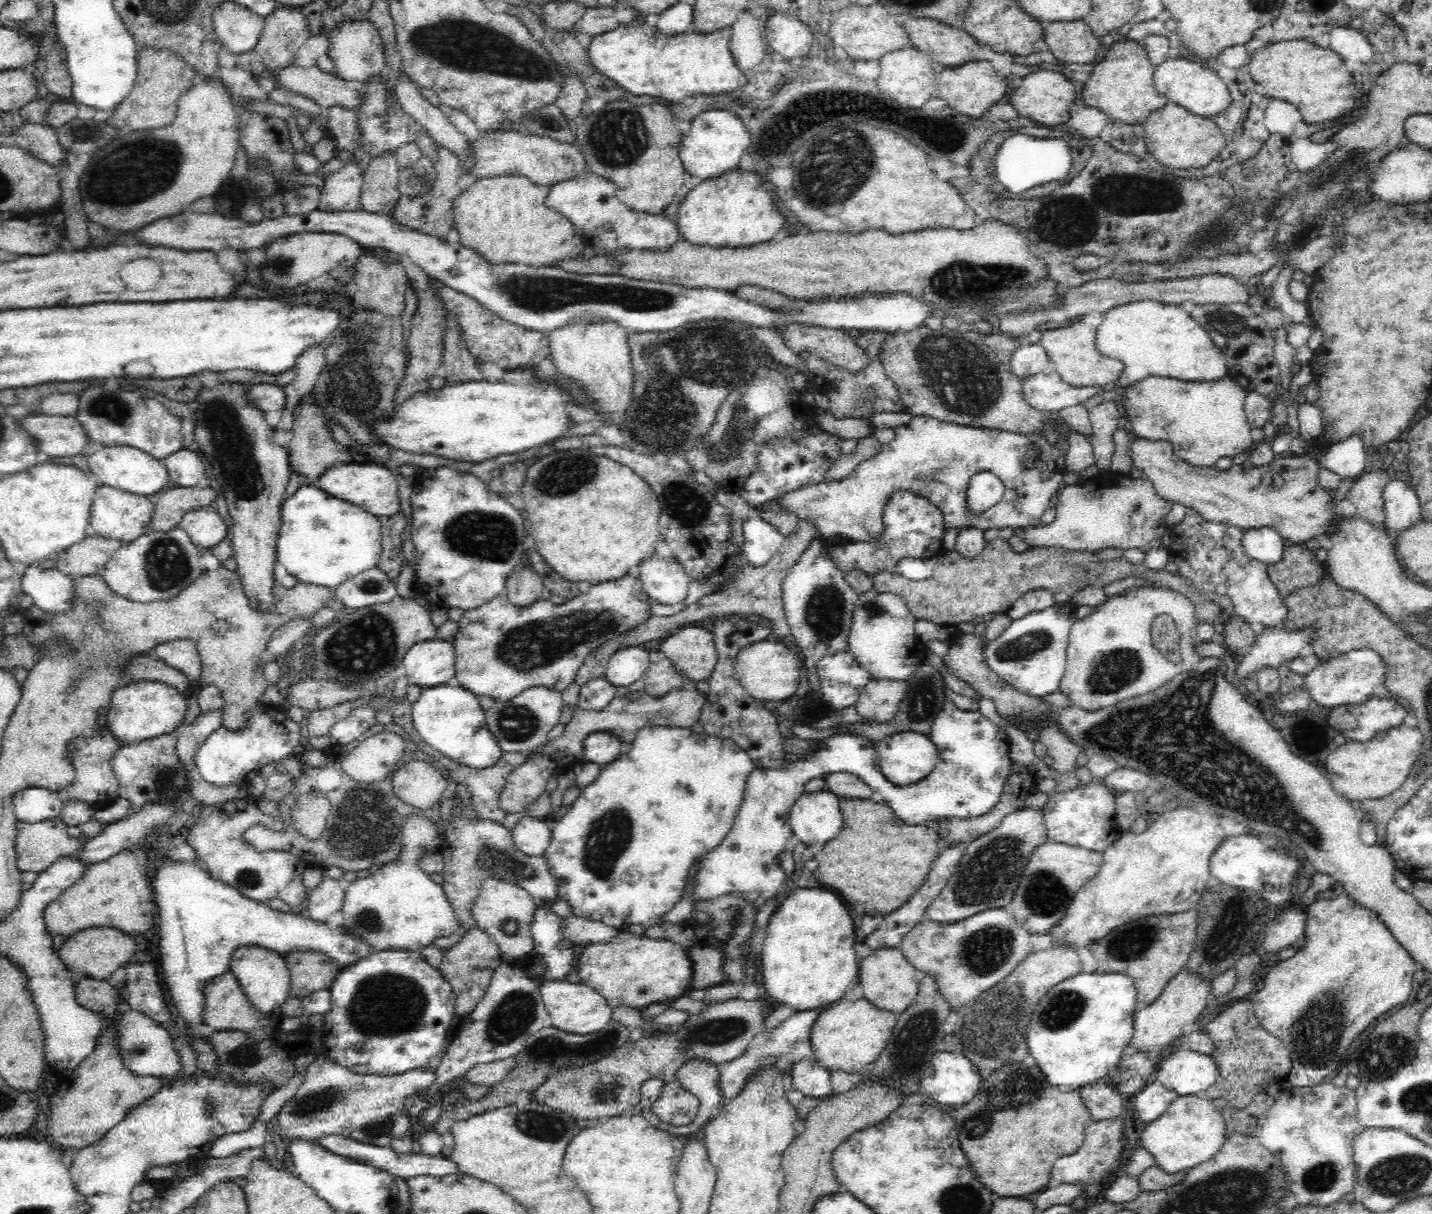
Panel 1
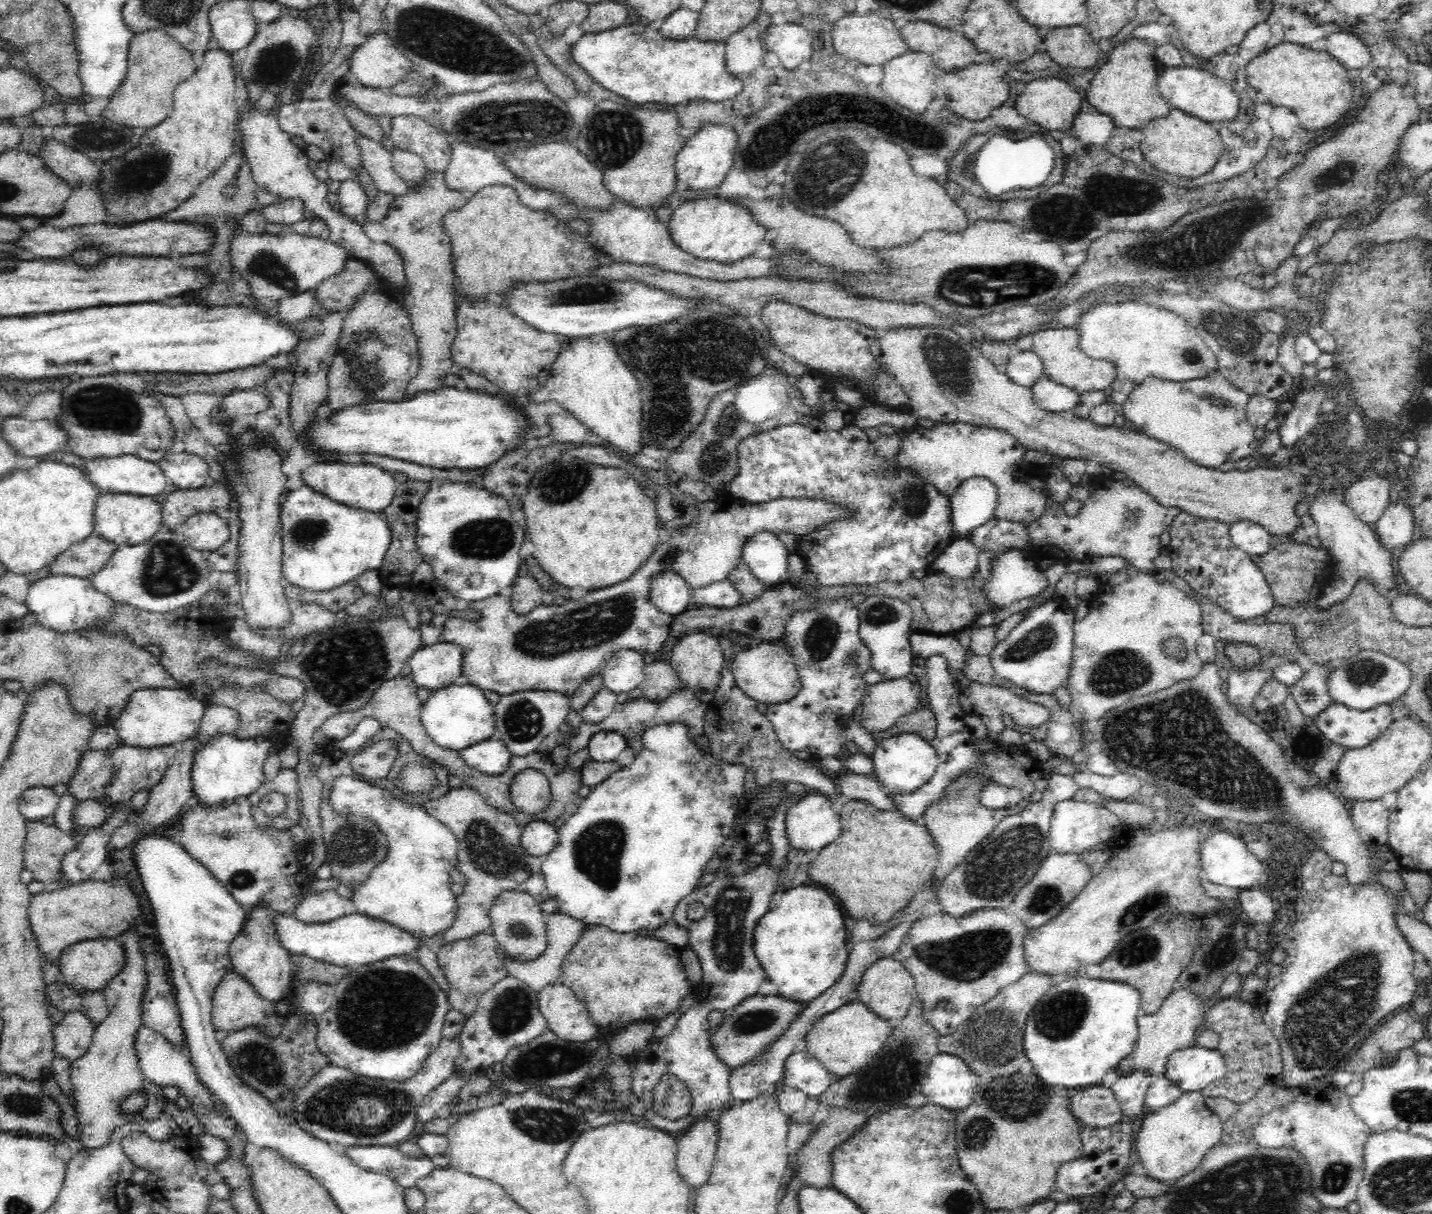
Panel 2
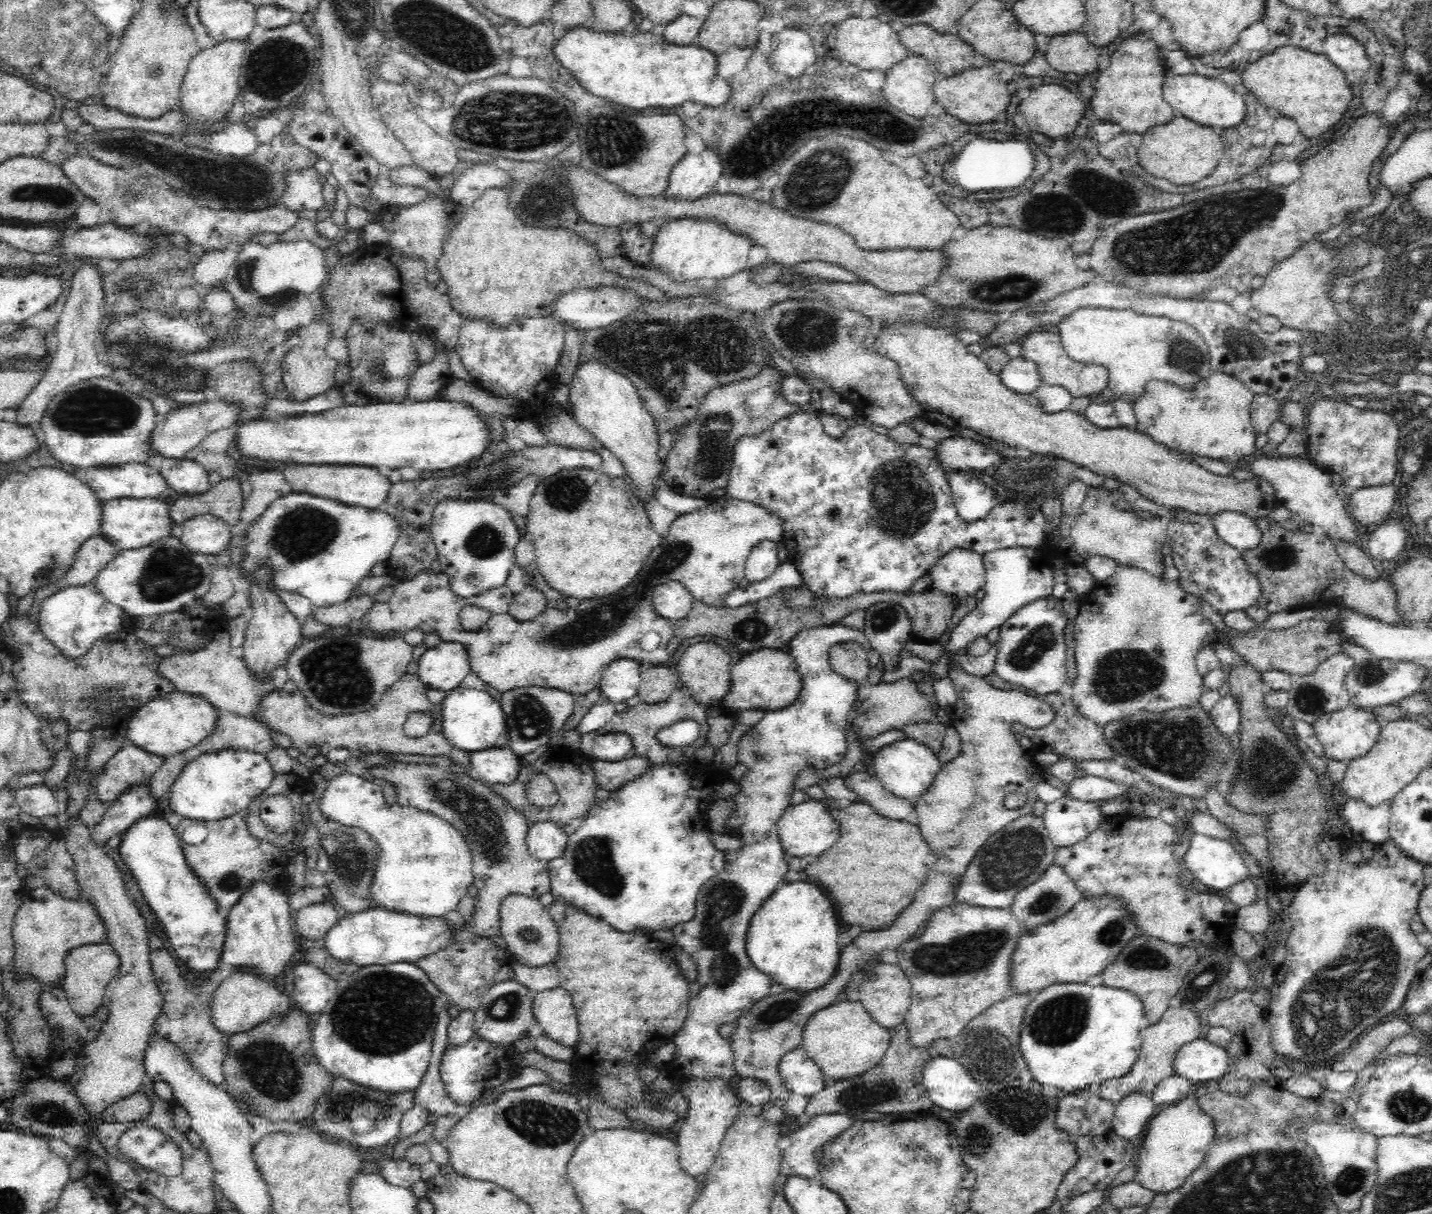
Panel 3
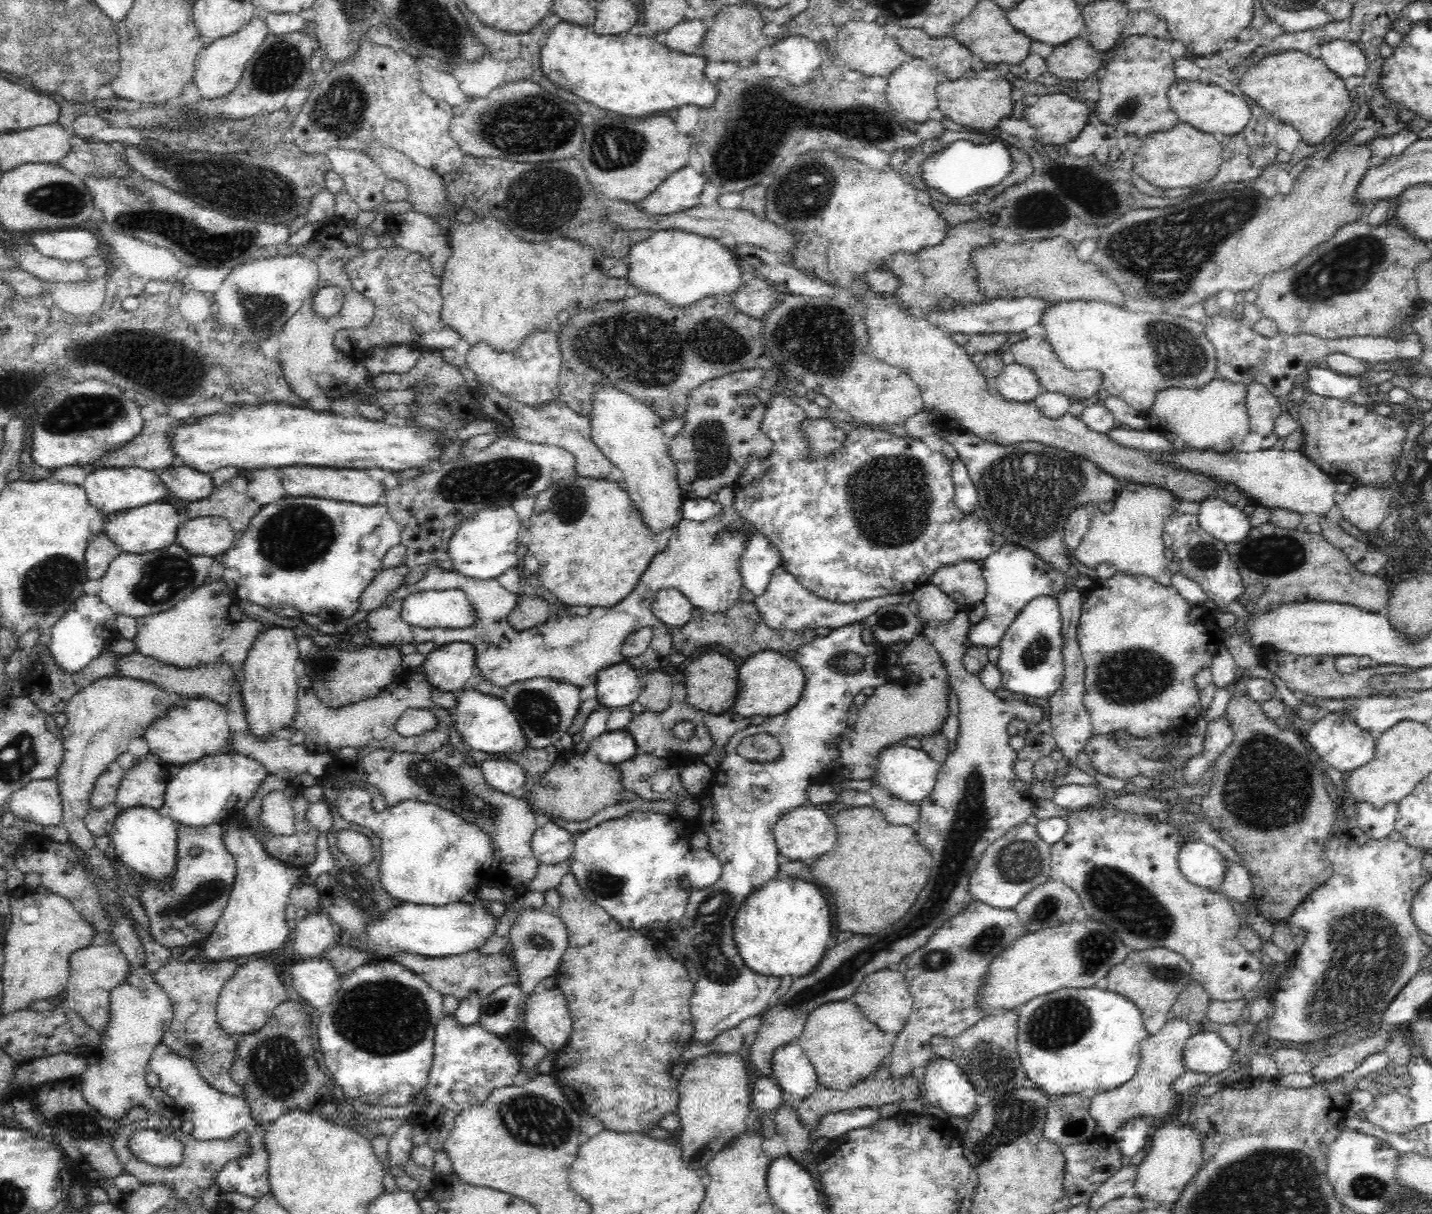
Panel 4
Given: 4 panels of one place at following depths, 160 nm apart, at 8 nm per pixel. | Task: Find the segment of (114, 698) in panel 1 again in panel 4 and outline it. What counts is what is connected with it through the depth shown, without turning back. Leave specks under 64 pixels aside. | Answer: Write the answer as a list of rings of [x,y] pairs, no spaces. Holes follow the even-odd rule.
[[[190,699],[172,706],[166,718],[156,720],[143,734],[150,747],[149,753],[172,770],[198,762],[206,756],[226,754],[231,748],[232,735],[227,711],[226,706],[211,699]]]

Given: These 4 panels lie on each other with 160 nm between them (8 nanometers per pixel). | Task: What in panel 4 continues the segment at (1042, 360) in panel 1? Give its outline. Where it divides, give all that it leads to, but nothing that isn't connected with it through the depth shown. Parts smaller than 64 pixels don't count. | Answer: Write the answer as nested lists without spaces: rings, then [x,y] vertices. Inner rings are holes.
[[[1016,362],[1006,365],[994,384],[997,391],[1008,401],[1032,403],[1042,393],[1033,370]]]

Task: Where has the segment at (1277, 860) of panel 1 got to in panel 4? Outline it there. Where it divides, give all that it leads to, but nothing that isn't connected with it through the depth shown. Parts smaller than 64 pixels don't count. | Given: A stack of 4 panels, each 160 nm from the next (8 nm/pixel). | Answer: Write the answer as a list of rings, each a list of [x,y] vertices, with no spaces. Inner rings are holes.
[[[1189,836],[1181,845],[1177,861],[1180,872],[1188,882],[1219,890],[1226,873],[1226,860],[1216,848]]]

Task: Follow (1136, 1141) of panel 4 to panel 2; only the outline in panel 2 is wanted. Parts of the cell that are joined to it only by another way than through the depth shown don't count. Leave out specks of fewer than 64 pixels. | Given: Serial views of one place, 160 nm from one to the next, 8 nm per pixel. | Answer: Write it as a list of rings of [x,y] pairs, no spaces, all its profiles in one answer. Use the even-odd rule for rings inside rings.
[[[1134,1071],[1125,1077],[1118,1077],[1112,1086],[1116,1102],[1120,1107],[1123,1118],[1132,1118],[1147,1113],[1145,1106],[1145,1094],[1148,1087],[1153,1083],[1154,1078],[1148,1073]]]

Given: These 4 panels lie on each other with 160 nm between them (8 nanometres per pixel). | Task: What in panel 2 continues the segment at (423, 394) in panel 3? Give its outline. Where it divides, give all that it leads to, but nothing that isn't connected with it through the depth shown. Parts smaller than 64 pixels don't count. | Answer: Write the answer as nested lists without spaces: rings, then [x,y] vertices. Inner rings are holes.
[[[428,171],[422,184],[397,196],[390,204],[387,216],[380,220],[386,229],[386,244],[402,259],[406,291],[403,293],[405,311],[411,319],[411,329],[416,335],[420,368],[408,383],[406,398],[414,398],[422,391],[437,391],[446,387],[444,379],[457,369],[451,357],[451,348],[457,333],[454,311],[455,274],[450,263],[450,240],[445,236],[443,220],[446,214],[460,210],[468,202],[464,194],[450,190],[444,183],[444,173]]]

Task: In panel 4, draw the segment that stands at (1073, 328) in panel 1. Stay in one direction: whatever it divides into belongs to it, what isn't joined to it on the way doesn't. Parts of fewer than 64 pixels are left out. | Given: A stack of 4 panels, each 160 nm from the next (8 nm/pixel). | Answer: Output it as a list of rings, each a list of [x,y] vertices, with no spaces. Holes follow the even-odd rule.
[[[1043,337],[1027,338],[1016,342],[1009,347],[1010,353],[1014,356],[1014,362],[1028,366],[1033,370],[1034,375],[1038,377],[1038,382],[1042,391],[1058,392],[1065,394],[1069,399],[1076,401],[1082,398],[1090,398],[1097,394],[1102,384],[1102,373],[1096,369],[1071,371],[1059,361],[1057,355],[1053,352],[1049,342]]]

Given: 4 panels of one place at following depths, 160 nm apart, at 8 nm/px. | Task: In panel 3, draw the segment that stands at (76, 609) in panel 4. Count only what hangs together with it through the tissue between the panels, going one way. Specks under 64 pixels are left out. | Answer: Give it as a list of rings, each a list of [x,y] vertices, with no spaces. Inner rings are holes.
[[[94,582],[82,586],[67,586],[55,591],[41,605],[39,627],[42,634],[66,657],[85,655],[98,639],[132,626],[134,618],[122,607],[106,601]]]

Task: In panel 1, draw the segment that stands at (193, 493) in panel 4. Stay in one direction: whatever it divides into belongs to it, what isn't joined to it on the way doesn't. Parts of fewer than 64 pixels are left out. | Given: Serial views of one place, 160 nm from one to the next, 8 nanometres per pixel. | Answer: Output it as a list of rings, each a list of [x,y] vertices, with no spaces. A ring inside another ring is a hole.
[[[180,449],[162,460],[173,485],[183,488],[196,486],[204,477],[202,455],[196,451]]]

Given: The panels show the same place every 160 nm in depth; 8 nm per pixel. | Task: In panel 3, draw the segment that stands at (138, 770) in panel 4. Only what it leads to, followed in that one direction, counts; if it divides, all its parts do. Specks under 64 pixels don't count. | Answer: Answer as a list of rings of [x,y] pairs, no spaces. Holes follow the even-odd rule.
[[[149,784],[130,786],[114,802],[108,804],[102,821],[91,828],[91,838],[102,847],[108,838],[126,833],[142,817],[154,813],[158,798],[151,795]]]

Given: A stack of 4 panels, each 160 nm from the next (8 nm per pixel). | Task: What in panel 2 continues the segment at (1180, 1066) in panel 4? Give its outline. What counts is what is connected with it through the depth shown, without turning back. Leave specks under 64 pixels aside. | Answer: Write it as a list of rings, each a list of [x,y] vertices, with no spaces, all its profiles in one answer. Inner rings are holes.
[[[1174,988],[1163,1000],[1157,1013],[1138,1015],[1138,1040],[1135,1049],[1115,1067],[1118,1077],[1125,1077],[1134,1071],[1148,1073],[1152,1078],[1162,1077],[1166,1072],[1167,1060],[1175,1050],[1195,1045],[1198,1033],[1203,1029],[1205,1004],[1194,993]]]

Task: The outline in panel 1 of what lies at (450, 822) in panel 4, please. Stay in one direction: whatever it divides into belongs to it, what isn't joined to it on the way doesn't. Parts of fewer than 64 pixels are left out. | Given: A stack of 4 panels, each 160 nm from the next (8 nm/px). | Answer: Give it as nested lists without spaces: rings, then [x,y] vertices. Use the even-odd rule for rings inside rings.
[[[410,814],[406,816],[402,826],[402,853],[398,858],[386,862],[379,869],[367,875],[352,881],[345,891],[343,898],[343,928],[358,936],[367,942],[371,948],[376,951],[384,949],[400,949],[408,948],[411,951],[420,951],[422,946],[433,944],[434,939],[447,937],[452,934],[459,926],[454,909],[447,901],[444,889],[430,879],[430,874],[426,873],[420,866],[421,860],[434,852],[435,854],[443,854],[448,846],[446,832],[444,826],[439,824],[439,820],[430,820],[422,818],[418,814]]]

